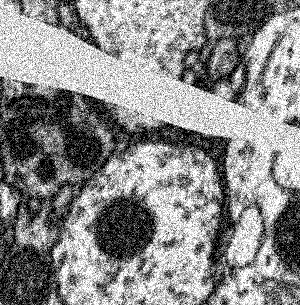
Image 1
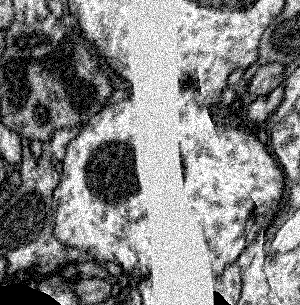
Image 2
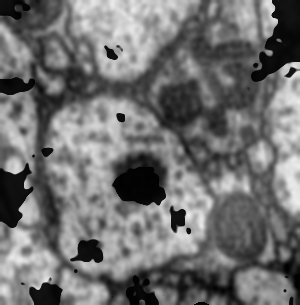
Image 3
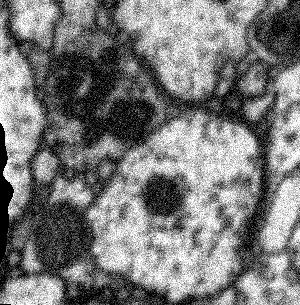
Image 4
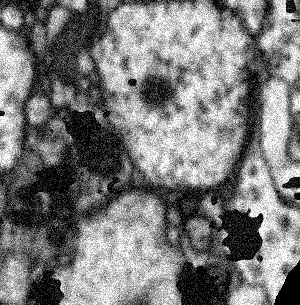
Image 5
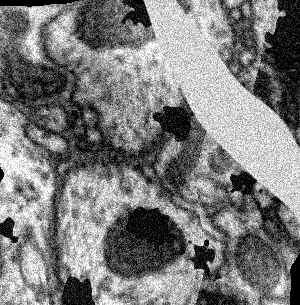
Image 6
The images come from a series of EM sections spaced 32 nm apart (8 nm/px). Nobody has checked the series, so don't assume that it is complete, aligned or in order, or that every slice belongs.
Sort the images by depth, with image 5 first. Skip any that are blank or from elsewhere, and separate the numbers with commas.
5, 4, 3, 1, 2, 6

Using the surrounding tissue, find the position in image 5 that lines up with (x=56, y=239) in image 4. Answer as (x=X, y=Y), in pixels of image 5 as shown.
(x=73, y=46)

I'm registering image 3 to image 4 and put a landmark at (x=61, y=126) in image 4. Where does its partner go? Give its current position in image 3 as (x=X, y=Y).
(x=246, y=115)

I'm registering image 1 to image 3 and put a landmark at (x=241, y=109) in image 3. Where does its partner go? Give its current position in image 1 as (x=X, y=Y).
(x=25, y=155)

